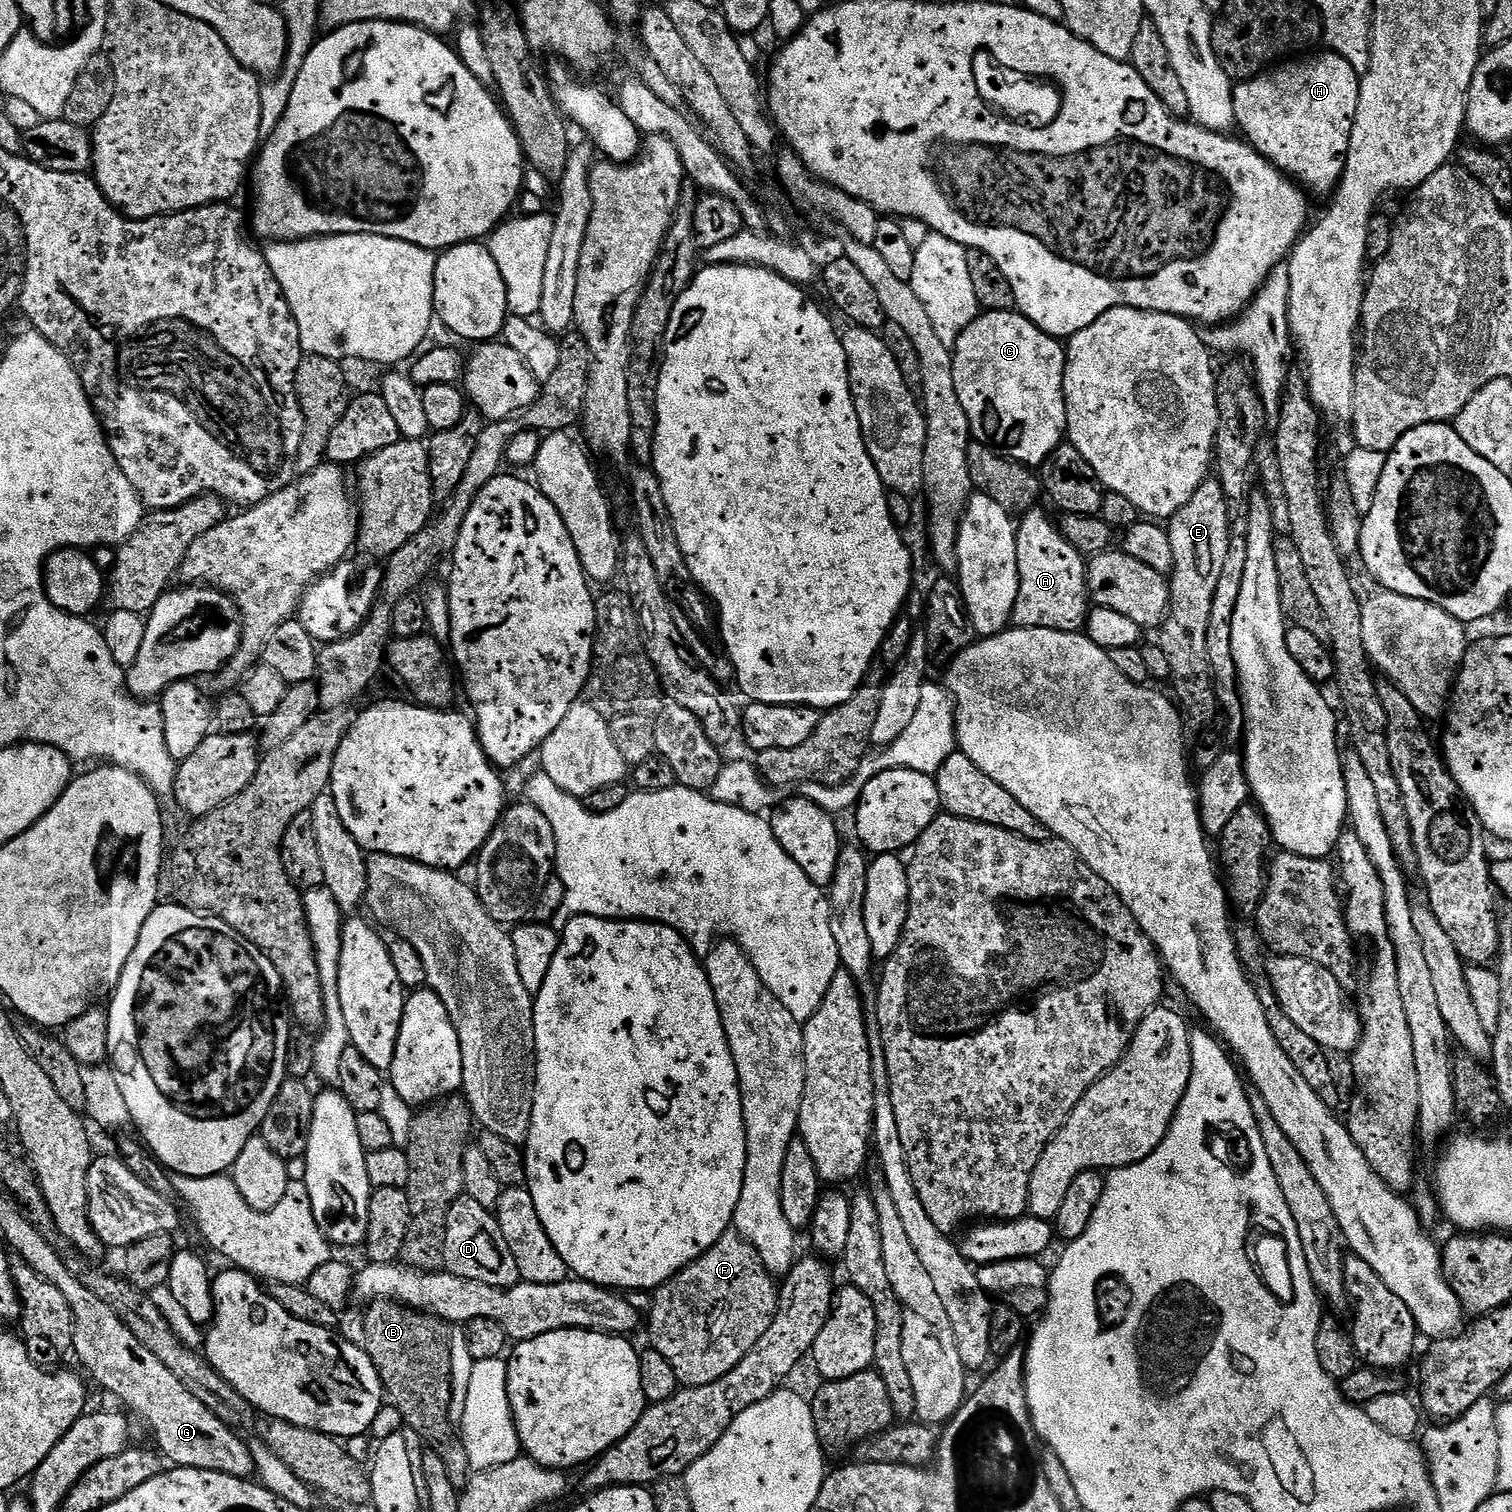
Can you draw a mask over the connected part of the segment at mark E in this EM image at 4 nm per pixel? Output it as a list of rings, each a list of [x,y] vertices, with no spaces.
[[[1209,478],[1202,482],[1202,486],[1198,486],[1198,490],[1194,490],[1194,498],[1190,498],[1190,502],[1186,502],[1182,510],[1174,513],[1166,524],[1170,547],[1174,550],[1174,566],[1168,582],[1170,590],[1168,614],[1158,629],[1160,635],[1158,645],[1166,656],[1166,662],[1170,662],[1170,686],[1176,691],[1175,699],[1185,709],[1192,708],[1186,712],[1186,716],[1189,721],[1192,719],[1196,724],[1206,723],[1218,712],[1216,689],[1212,686],[1212,671],[1206,658],[1206,630],[1210,626],[1210,606],[1214,603],[1214,589],[1218,586],[1222,566],[1226,566],[1226,552],[1230,549],[1230,540],[1234,535],[1232,520],[1228,517],[1228,508],[1230,504],[1224,499],[1224,491],[1219,480]]]

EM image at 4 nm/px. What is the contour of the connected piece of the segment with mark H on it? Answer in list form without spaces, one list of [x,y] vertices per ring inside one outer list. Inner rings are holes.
[[[1324,50],[1321,56],[1313,60],[1304,59],[1308,58],[1289,59],[1275,70],[1265,70],[1252,80],[1239,81],[1232,89],[1234,118],[1236,128],[1244,131],[1243,139],[1252,145],[1259,156],[1266,157],[1281,174],[1291,178],[1309,193],[1317,192],[1327,197],[1335,193],[1340,177],[1344,175],[1350,134],[1358,114],[1362,77],[1354,70],[1354,66],[1350,66],[1350,62],[1346,62],[1346,58],[1331,50]]]

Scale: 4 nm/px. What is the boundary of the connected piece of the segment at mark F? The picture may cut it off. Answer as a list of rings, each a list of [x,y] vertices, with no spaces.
[[[729,1230],[725,1236],[718,1238],[710,1250],[706,1250],[690,1266],[686,1266],[674,1278],[670,1278],[651,1293],[652,1309],[646,1312],[646,1328],[650,1347],[658,1350],[666,1362],[670,1362],[674,1370],[674,1378],[685,1388],[710,1386],[710,1382],[718,1382],[718,1378],[726,1378],[750,1350],[754,1350],[754,1342],[770,1330],[770,1322],[776,1313],[778,1284],[762,1266],[762,1258],[737,1234]]]

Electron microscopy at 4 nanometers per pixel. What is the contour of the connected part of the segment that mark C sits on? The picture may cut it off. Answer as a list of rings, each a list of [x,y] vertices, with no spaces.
[[[1019,311],[1011,312],[984,312],[977,315],[966,330],[956,339],[956,346],[952,349],[952,365],[954,366],[954,390],[958,392],[958,402],[962,404],[962,410],[966,412],[966,418],[972,427],[972,438],[977,444],[984,444],[988,448],[994,448],[1001,456],[1007,456],[1009,460],[1017,460],[1020,464],[1039,466],[1044,463],[1050,453],[1065,439],[1068,431],[1068,419],[1066,418],[1066,402],[1064,401],[1064,365],[1066,363],[1066,348],[1055,336],[1048,336],[1034,322],[1021,316]]]

